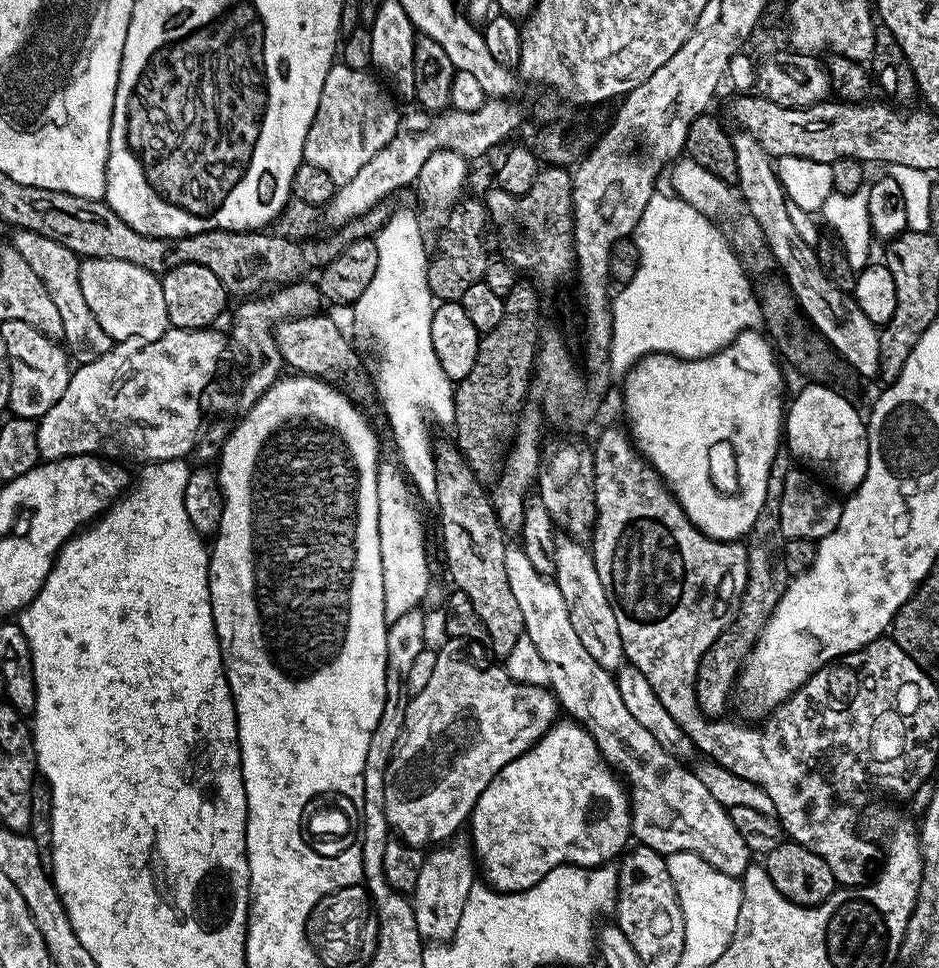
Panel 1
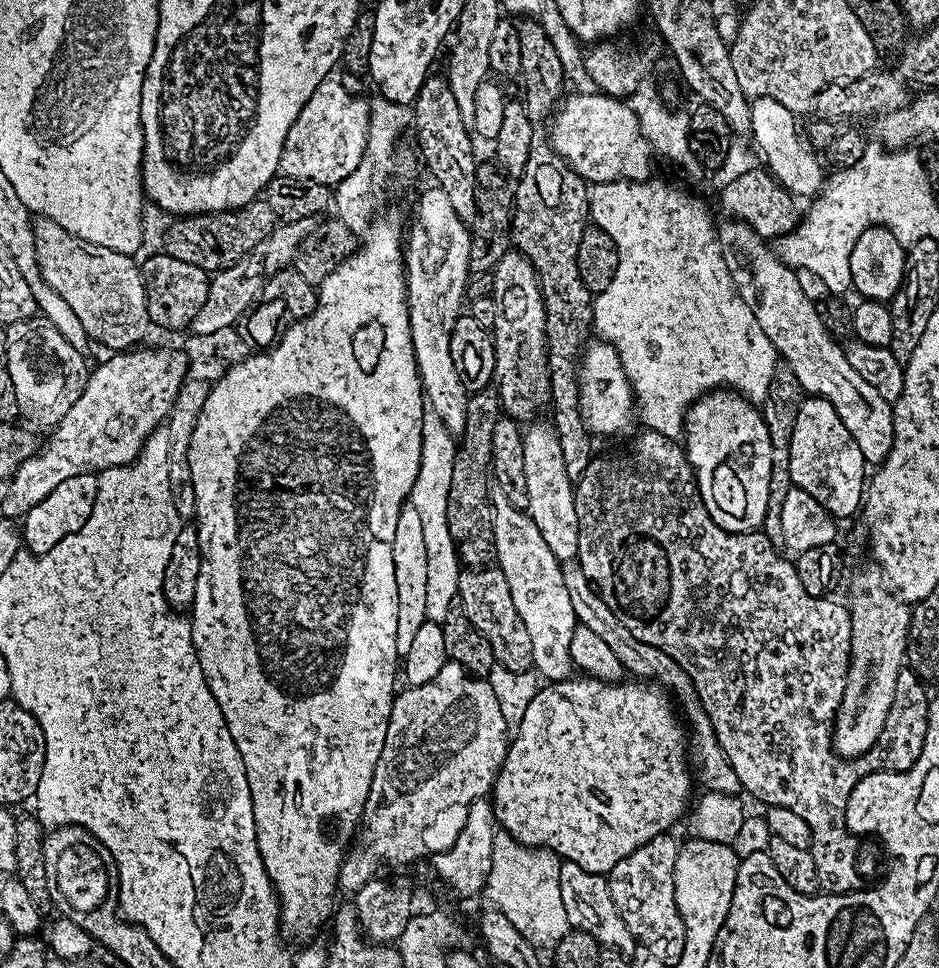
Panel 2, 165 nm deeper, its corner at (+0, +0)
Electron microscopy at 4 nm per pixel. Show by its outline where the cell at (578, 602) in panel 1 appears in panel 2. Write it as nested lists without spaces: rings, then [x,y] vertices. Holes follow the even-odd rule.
[[[552,430],[549,432],[525,431],[522,458],[526,462],[528,515],[531,516],[534,526],[542,530],[542,538],[546,538],[546,546],[550,546],[557,560],[575,561],[580,550],[580,523],[576,509],[574,481],[566,474],[566,462],[559,435]]]

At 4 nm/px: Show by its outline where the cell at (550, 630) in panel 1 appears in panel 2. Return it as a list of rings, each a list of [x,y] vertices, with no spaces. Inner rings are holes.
[[[496,494],[492,496],[494,542],[496,552],[495,563],[506,574],[506,582],[510,582],[510,594],[514,598],[514,607],[518,614],[522,614],[522,622],[526,622],[526,630],[530,634],[530,646],[534,646],[532,662],[535,671],[545,681],[555,682],[567,680],[573,675],[574,665],[570,658],[570,638],[574,638],[574,632],[578,627],[576,619],[576,600],[570,589],[564,585],[564,572],[561,561],[546,546],[546,538],[542,538],[542,530],[534,526],[531,516],[523,508],[516,508],[505,496]]]

